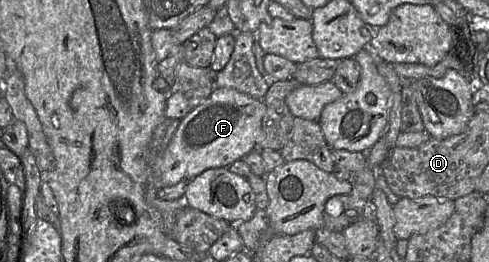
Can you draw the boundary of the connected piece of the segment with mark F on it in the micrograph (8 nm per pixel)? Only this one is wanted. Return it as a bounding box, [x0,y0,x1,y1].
[161,87,265,188]

